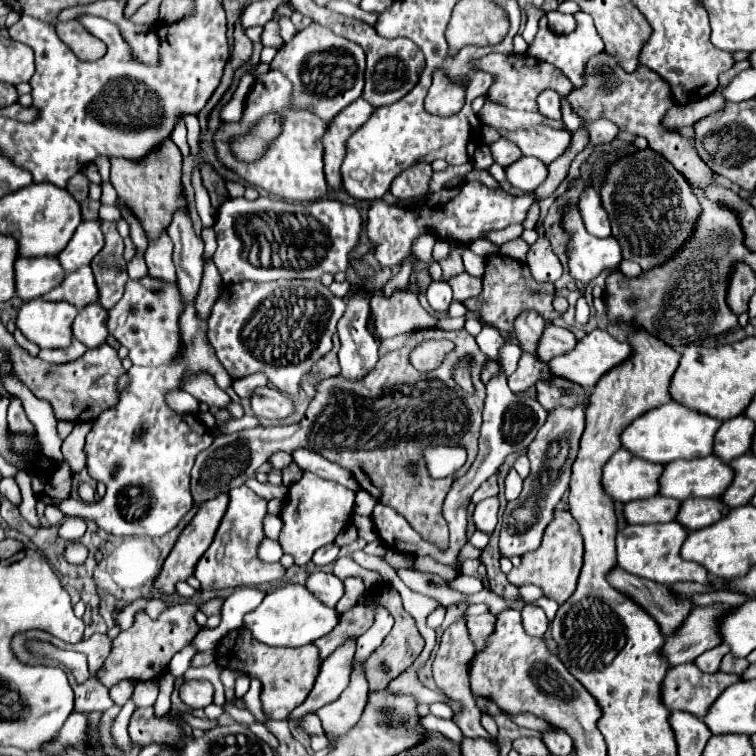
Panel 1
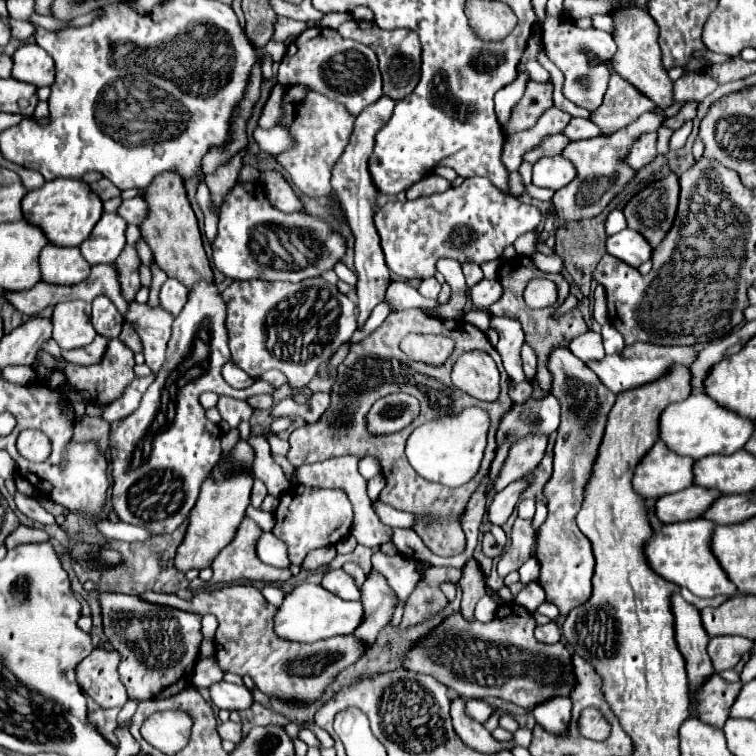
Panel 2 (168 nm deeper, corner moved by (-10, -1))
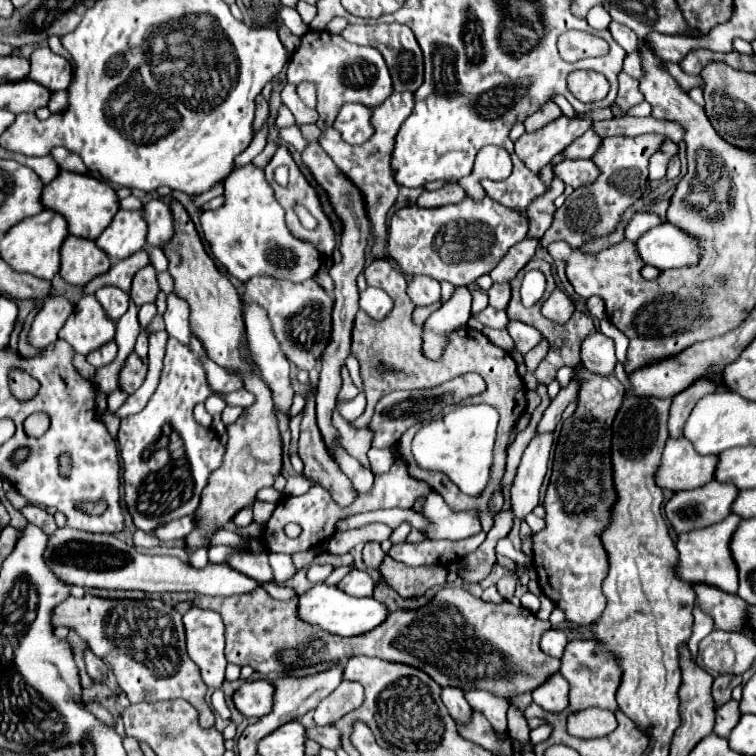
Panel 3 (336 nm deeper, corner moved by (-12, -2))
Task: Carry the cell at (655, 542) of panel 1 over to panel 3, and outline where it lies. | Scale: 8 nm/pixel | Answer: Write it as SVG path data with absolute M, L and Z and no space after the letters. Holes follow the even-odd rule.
M730 514L728 518L724 518L724 522L718 522L714 526L708 528L700 528L700 530L690 530L686 534L678 534L676 540L676 550L678 550L678 562L674 564L674 574L694 586L694 584L708 584L714 588L720 588L722 592L728 594L736 594L738 592L738 572L736 572L736 564L730 556L730 538L736 530L740 522L740 516Z

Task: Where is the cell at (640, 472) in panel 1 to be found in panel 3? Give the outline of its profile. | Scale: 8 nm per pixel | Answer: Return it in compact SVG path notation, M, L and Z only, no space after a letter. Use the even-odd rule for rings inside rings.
M670 438L666 442L662 464L656 472L656 484L662 490L692 490L714 478L718 456L700 456L686 438Z

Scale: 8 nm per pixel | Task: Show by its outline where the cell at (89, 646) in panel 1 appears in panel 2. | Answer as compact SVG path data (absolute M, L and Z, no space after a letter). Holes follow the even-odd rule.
M94 649L76 669L78 675L78 683L80 687L100 705L100 707L122 707L128 701L126 695L126 687L122 685L122 681L118 679L118 661L120 655L116 651L106 651L106 649Z

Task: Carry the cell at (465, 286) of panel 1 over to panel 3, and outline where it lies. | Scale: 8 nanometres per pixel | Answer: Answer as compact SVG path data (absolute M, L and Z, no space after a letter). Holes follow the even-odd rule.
M502 282L502 284L492 284L492 288L488 290L488 298L490 298L490 306L496 310L506 310L508 302L510 302L510 284Z

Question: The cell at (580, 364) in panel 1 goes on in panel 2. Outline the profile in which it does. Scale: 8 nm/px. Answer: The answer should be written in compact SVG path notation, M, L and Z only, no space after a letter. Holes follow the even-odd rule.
M636 343L632 347L626 347L620 355L606 355L602 361L590 361L588 367L600 377L600 381L612 391L622 393L636 389L640 385L646 385L650 381L656 381L658 377L664 377L666 371L670 371L672 365L686 365L690 367L696 361L698 353L694 347L666 347L666 345L652 345L652 343Z

